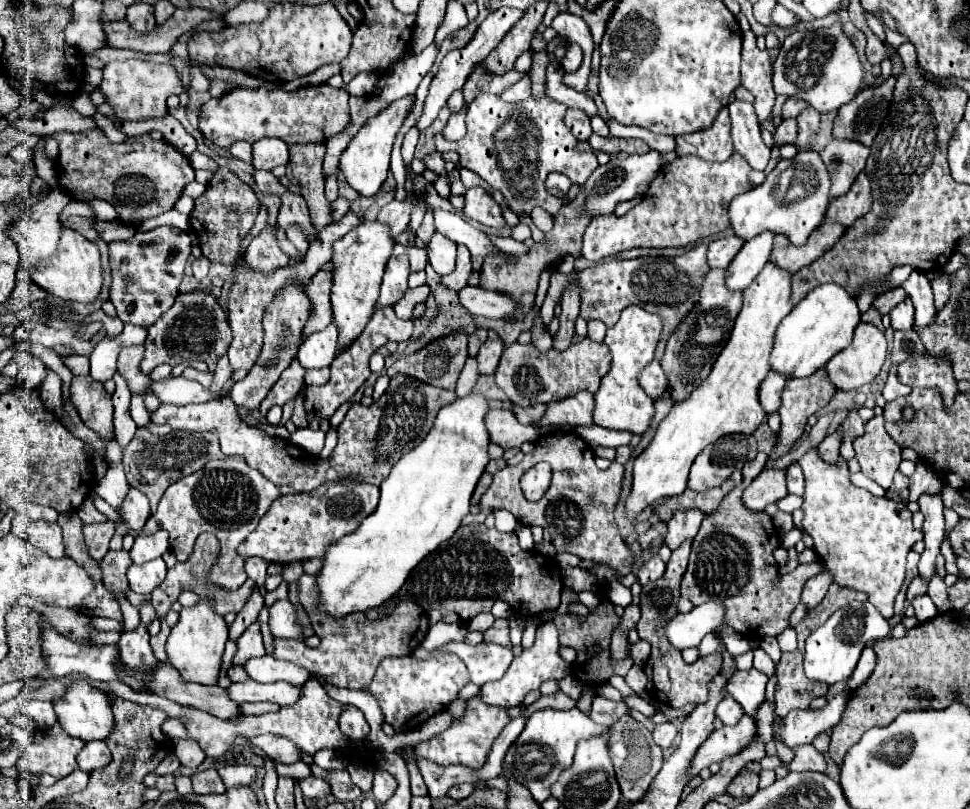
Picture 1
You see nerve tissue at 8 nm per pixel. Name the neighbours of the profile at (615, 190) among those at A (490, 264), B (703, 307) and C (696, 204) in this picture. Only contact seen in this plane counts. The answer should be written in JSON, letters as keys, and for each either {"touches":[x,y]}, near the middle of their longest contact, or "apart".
{"A":{"touches":[585,202]},"B":"apart","C":{"touches":[650,182]}}

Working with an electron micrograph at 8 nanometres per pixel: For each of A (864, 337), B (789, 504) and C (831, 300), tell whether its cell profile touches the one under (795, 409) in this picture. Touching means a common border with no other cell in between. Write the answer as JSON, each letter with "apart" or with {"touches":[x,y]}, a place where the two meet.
{"A":{"touches":[829,379]},"B":"apart","C":{"touches":[808,375]}}

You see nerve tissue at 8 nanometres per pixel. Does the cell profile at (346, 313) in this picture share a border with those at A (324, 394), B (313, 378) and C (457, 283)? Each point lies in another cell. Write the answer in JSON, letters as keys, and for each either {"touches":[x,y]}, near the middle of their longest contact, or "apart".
{"A":{"touches":[359,334]},"B":"apart","C":"apart"}

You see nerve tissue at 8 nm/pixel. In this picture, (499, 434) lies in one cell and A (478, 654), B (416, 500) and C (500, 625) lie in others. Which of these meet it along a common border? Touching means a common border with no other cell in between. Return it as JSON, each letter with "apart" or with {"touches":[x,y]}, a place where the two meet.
{"A":"apart","B":{"touches":[486,426]},"C":"apart"}

